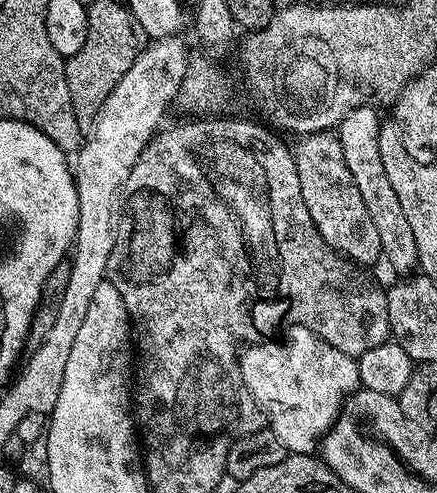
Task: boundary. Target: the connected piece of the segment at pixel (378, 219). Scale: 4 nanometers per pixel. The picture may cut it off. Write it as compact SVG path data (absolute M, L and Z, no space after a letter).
M374 107L354 109L350 113L346 113L346 117L342 117L338 134L342 157L346 159L346 165L354 177L354 185L358 185L358 193L362 193L362 201L366 201L366 209L370 213L374 225L378 225L378 237L382 241L383 258L386 263L388 259L389 265L397 271L397 276L408 277L418 267L418 245L414 245L414 233L410 233L410 221L406 221L406 217L402 213L402 205L398 205L398 193L394 193L394 189L390 185L390 177L386 177L386 169L382 169L382 155L378 153L378 133L382 122L380 114L381 112Z

